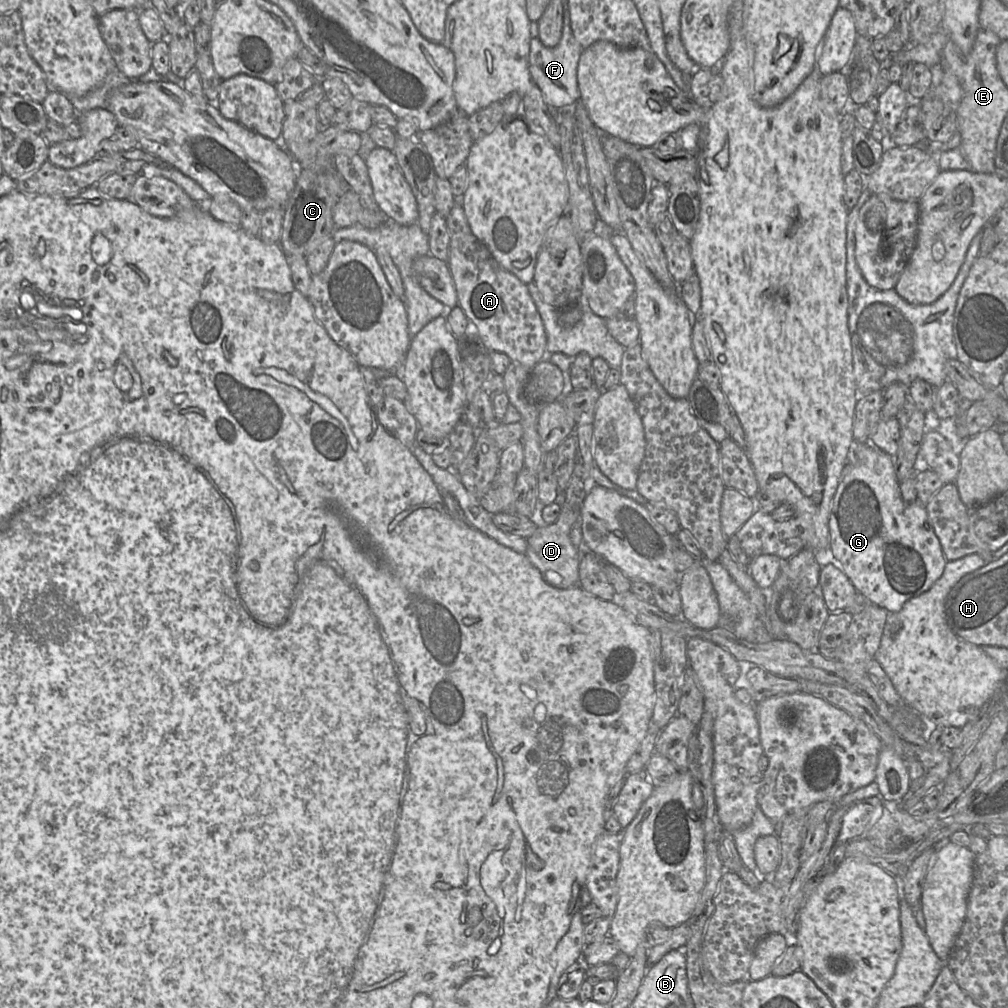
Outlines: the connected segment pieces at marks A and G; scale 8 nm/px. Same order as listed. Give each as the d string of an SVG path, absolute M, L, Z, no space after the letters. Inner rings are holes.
M462 198L446 216L450 233L448 266L453 277L458 305L478 328L479 338L489 351L506 354L512 361L532 369L547 355L547 334L542 318L525 283L504 269L487 246L472 232Z
M852 441L833 498L828 526L829 547L842 564L842 571L868 602L883 607L889 613L900 611L909 599L929 590L941 577L947 563L926 507L904 502L895 473L894 457L871 443Z

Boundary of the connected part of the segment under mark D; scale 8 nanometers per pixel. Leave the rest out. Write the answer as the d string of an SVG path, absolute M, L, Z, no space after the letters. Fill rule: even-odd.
M573 473L565 490L565 500L557 521L545 527L538 527L526 539L526 557L541 572L544 581L558 589L579 586L580 551L573 545L570 534L574 524L581 518L581 510L587 492L593 486L598 486L592 481L593 478L591 476L588 480L582 481Z

